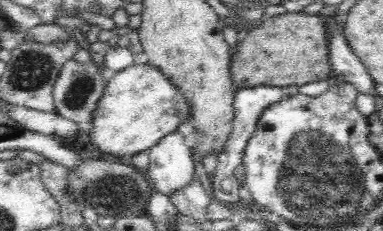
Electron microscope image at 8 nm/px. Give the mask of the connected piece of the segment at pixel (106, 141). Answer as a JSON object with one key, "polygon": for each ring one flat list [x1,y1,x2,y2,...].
{"polygon":[[144,60,109,75,107,86,91,116,84,137,90,139,103,157,129,160,156,145,162,136,177,131,178,125,190,118,190,111,174,84]]}

